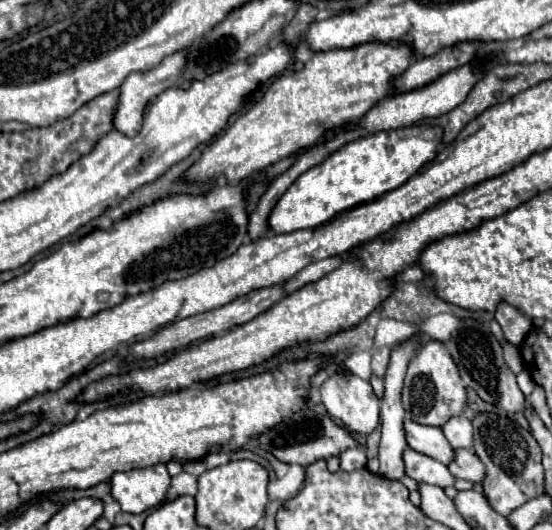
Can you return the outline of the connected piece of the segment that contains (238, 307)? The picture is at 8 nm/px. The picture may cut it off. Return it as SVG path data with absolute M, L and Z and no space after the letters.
M273 285L273 287L263 287L263 289L255 289L219 309L213 309L213 311L207 311L207 313L199 313L199 315L193 315L193 317L187 317L187 319L181 319L177 323L171 323L169 327L163 327L161 331L157 331L151 339L145 339L141 343L135 343L131 349L129 349L129 359L153 359L153 357L159 357L163 353L169 353L169 351L177 351L177 349L183 349L187 347L189 343L193 341L199 341L199 339L207 339L207 337L213 337L213 335L219 335L219 333L225 333L229 331L231 327L237 327L237 325L243 325L247 321L251 321L253 317L257 317L259 313L267 311L269 307L273 307L277 301L281 301L285 297L285 287L283 285Z

